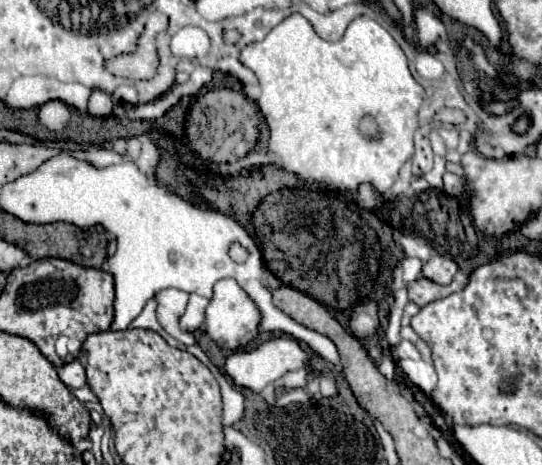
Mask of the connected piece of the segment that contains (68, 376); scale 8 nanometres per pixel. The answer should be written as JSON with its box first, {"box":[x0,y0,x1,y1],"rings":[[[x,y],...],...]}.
{"box":[59,361,87,389],"rings":[[[71,361],[71,363],[65,363],[61,369],[59,369],[59,379],[69,387],[69,389],[77,389],[77,387],[83,387],[87,385],[85,381],[85,369],[79,361]]]}

